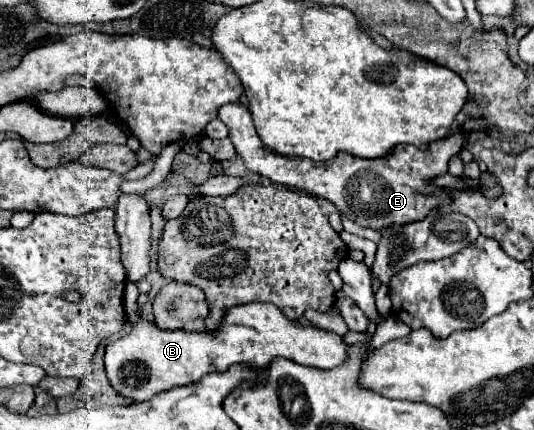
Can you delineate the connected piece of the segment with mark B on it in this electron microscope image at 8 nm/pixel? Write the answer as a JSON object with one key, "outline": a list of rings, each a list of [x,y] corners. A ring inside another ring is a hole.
{"outline":[[[126,283],[124,311],[132,331],[106,347],[106,373],[112,387],[134,401],[148,401],[158,393],[198,383],[204,375],[214,371],[226,371],[232,365],[246,365],[250,369],[262,369],[274,357],[286,357],[300,365],[334,369],[346,363],[348,345],[342,335],[324,331],[318,327],[304,327],[298,321],[290,321],[272,303],[246,303],[224,311],[220,325],[214,331],[168,331],[142,319],[138,307],[138,287]]]}

